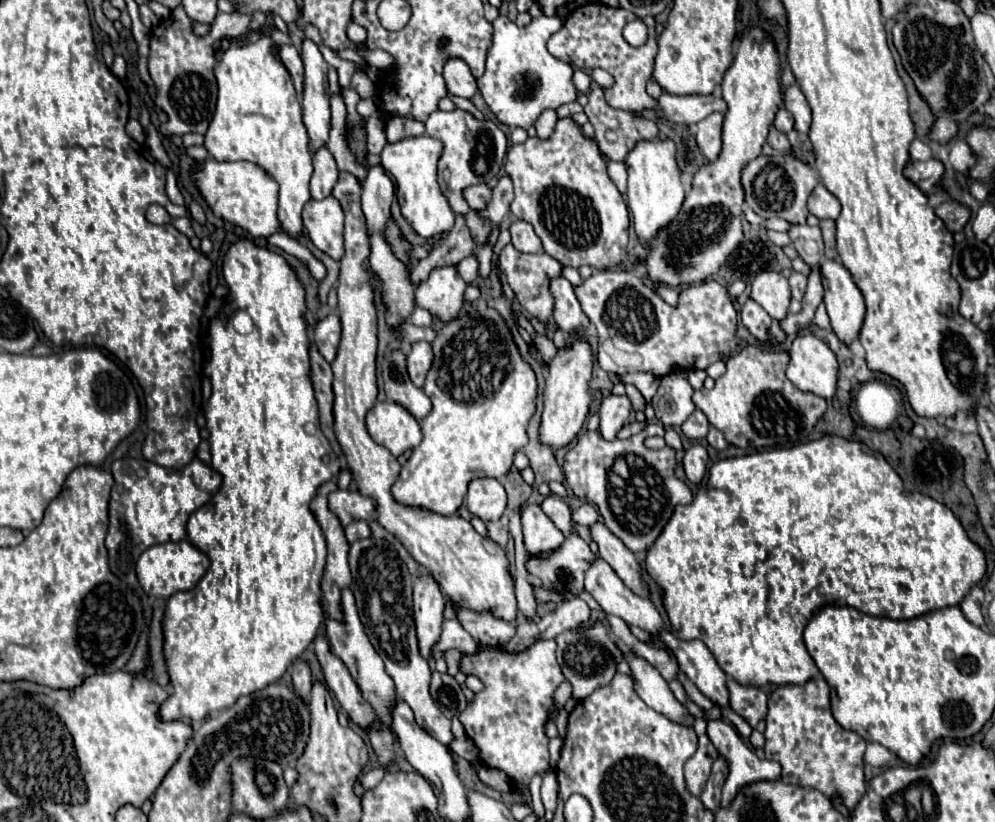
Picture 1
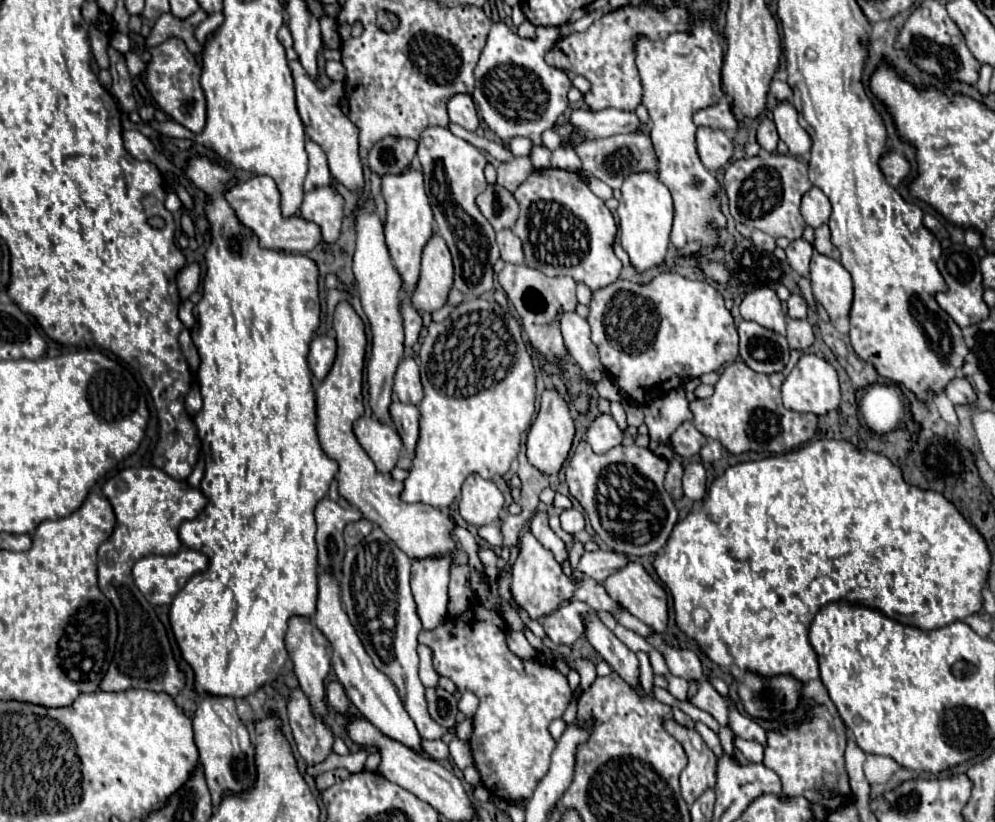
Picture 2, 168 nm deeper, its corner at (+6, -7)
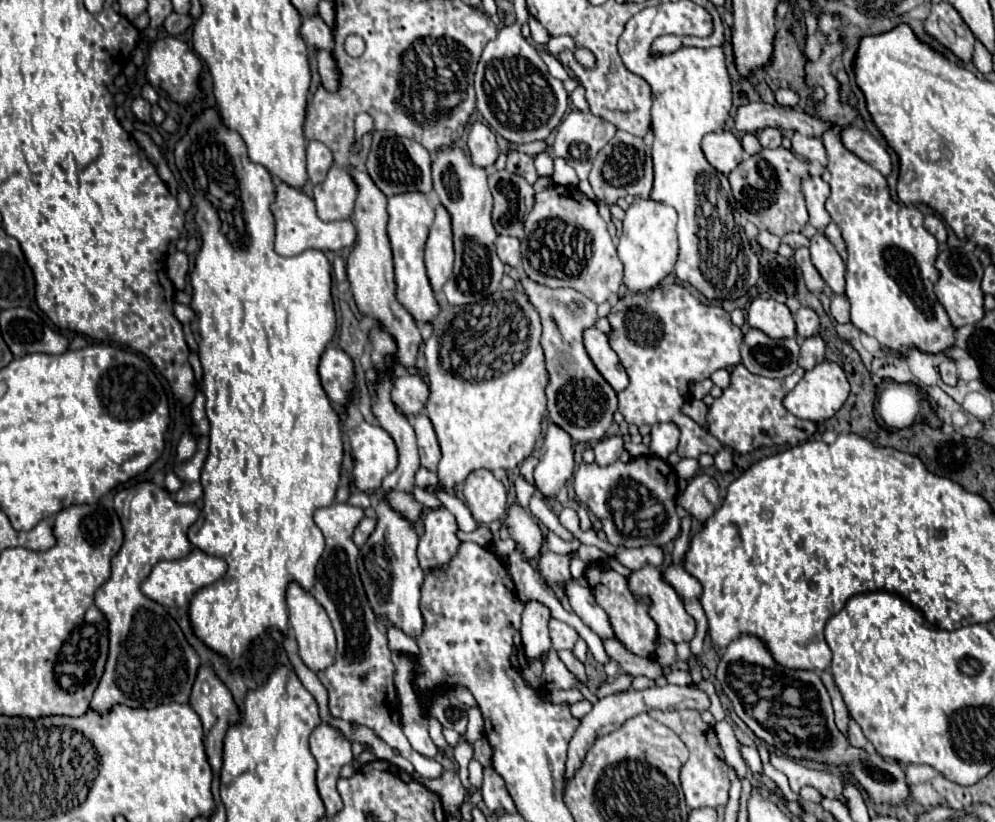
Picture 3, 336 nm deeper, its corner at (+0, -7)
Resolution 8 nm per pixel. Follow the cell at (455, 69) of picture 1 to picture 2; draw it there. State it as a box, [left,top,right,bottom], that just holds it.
[448,94,478,132]

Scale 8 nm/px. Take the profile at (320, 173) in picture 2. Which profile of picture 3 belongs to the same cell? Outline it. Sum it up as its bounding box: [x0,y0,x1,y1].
[306,142,334,184]

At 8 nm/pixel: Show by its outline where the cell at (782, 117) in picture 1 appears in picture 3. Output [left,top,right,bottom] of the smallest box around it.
[758,128,782,148]

